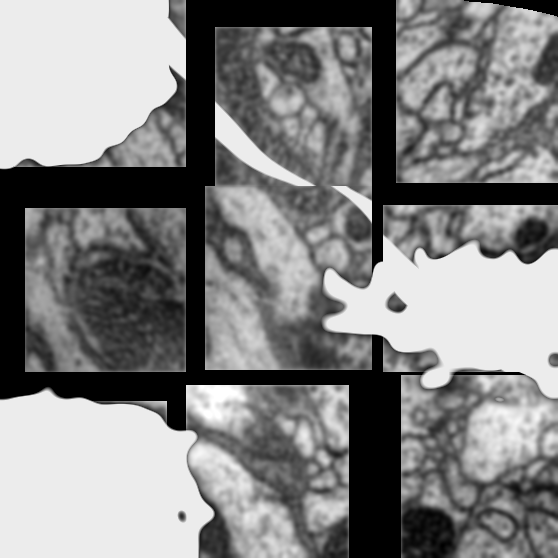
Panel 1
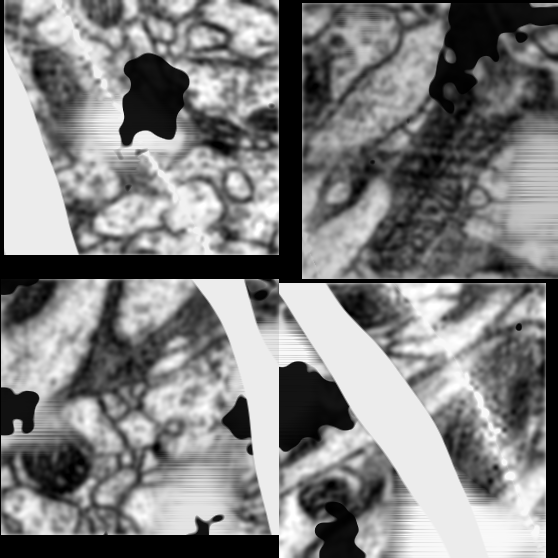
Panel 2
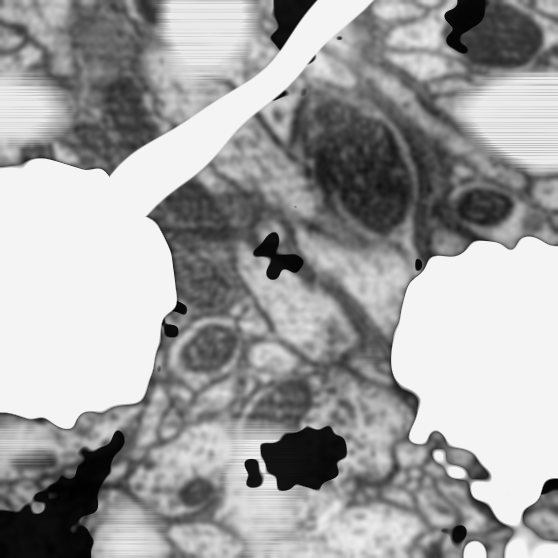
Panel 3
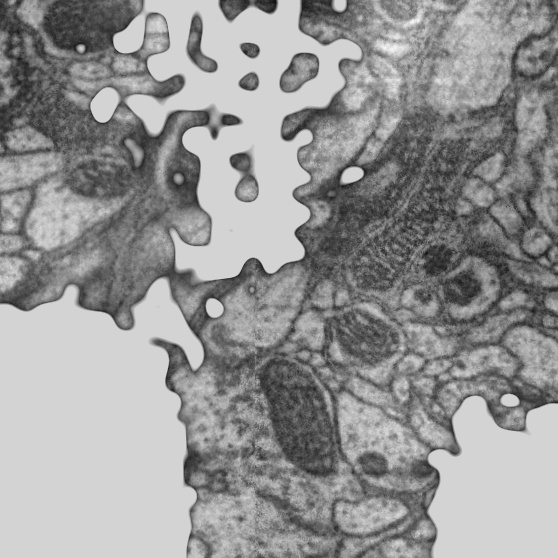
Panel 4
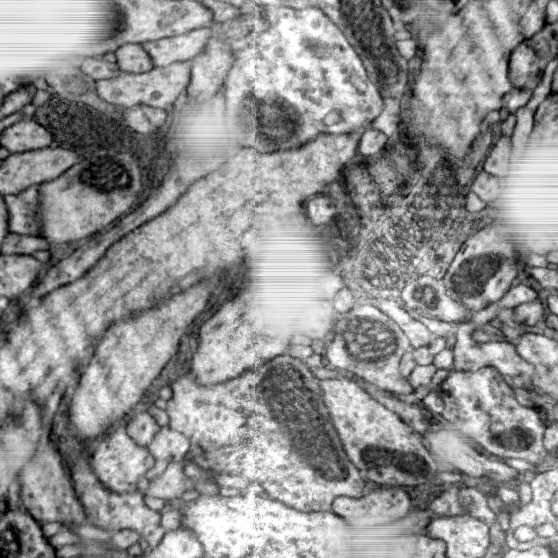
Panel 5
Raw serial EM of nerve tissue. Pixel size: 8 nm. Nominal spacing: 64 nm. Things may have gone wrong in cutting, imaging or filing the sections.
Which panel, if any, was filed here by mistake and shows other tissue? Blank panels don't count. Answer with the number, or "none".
none

